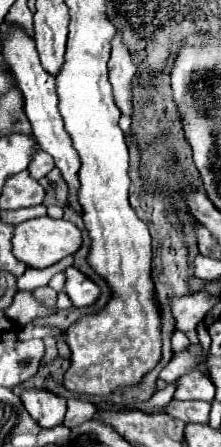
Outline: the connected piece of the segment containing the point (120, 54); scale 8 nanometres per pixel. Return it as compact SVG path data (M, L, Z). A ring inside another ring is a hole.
M116 33L112 41L112 57L108 63L110 69L110 85L114 91L114 103L122 111L122 115L132 115L132 81L136 75L136 67L130 59L130 53L120 41L120 35Z

